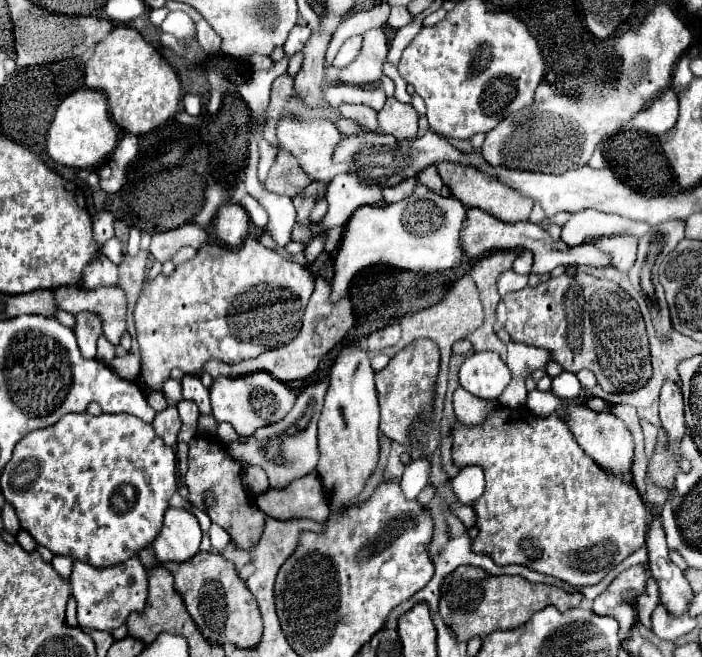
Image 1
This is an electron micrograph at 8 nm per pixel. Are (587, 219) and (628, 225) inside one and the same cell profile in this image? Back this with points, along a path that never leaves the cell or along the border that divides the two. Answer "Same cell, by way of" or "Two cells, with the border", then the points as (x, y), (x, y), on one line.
Same cell, by way of (607, 224)

